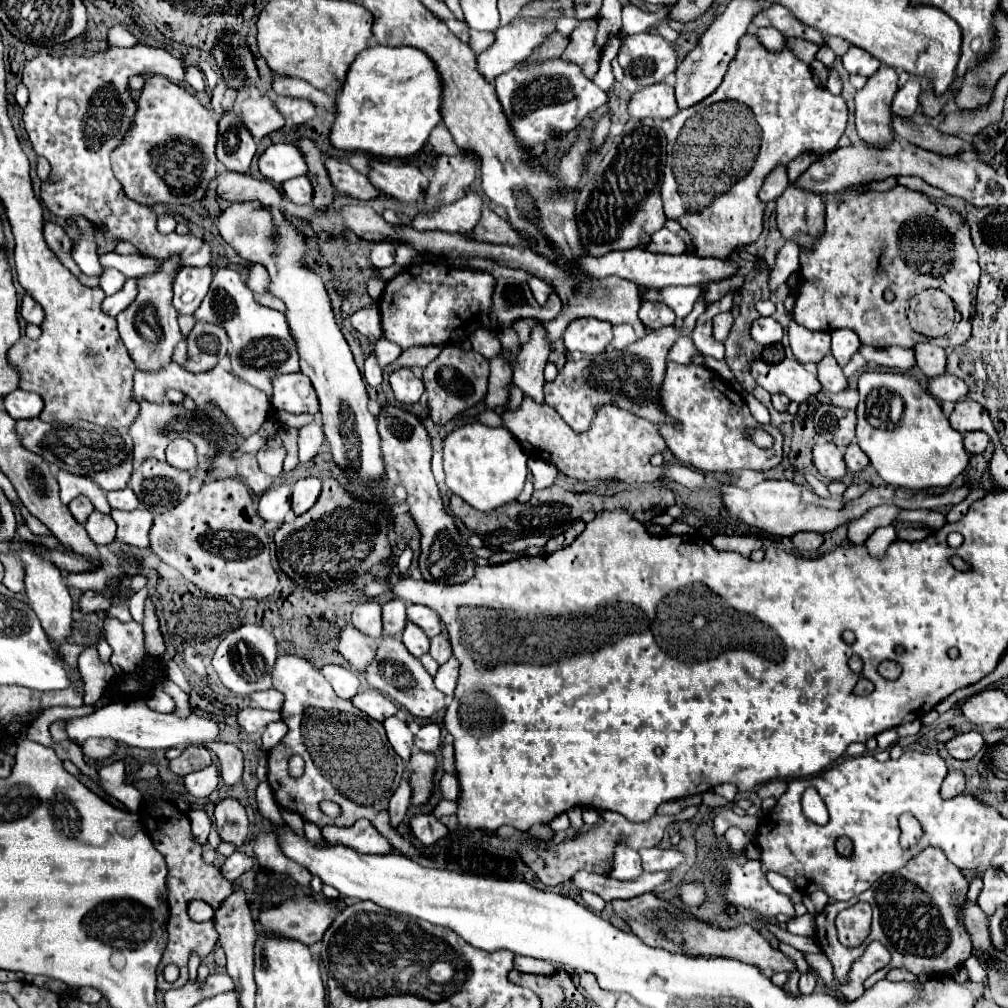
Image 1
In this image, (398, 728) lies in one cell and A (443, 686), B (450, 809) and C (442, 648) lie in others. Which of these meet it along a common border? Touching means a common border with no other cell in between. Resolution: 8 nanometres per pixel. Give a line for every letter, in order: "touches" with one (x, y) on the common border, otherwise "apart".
A: apart
B: apart
C: apart

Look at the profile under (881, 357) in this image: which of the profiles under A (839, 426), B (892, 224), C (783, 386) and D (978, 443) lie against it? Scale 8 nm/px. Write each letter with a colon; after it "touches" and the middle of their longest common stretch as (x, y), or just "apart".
A: apart
B: touches (887, 347)
C: apart
D: apart

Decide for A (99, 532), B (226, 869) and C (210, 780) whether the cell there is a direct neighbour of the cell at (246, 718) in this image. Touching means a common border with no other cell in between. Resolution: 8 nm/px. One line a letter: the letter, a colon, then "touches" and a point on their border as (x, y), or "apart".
A: apart
B: apart
C: apart

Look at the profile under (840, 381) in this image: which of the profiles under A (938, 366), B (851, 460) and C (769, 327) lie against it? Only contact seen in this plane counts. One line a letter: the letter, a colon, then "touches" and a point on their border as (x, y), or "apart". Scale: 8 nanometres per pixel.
A: apart
B: apart
C: apart

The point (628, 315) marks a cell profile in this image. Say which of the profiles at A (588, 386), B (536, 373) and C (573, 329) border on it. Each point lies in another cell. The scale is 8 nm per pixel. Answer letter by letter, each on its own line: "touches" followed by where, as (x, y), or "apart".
A: touches (647, 335)
B: touches (546, 332)
C: touches (583, 317)

